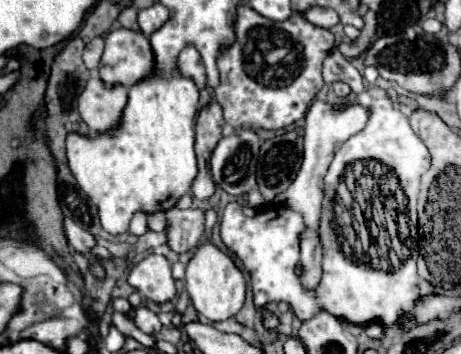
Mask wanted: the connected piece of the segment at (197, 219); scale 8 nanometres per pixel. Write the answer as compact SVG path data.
M174 206L166 212L166 218L168 218L166 238L168 238L168 246L174 252L184 254L200 244L200 238L204 236L204 212L202 210L198 208L180 210Z

